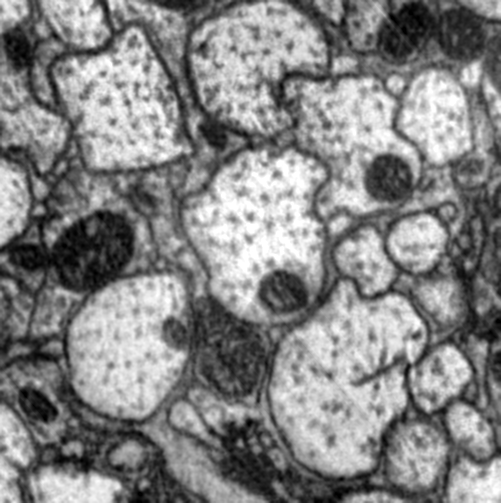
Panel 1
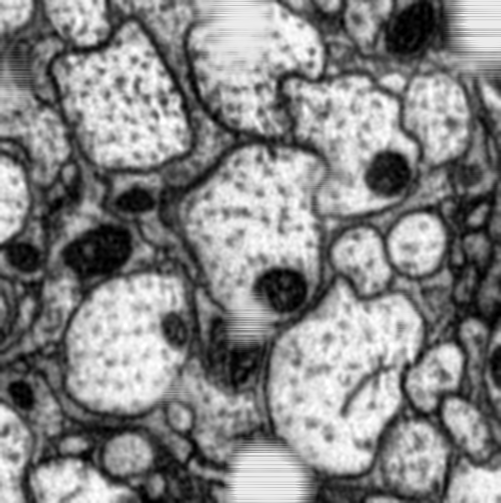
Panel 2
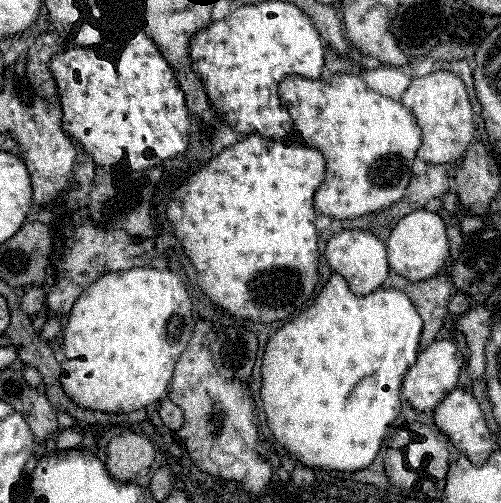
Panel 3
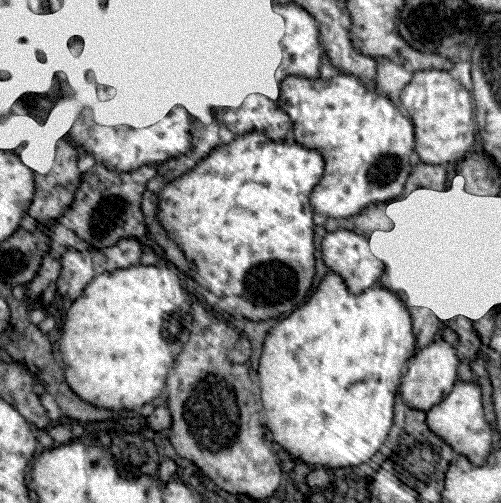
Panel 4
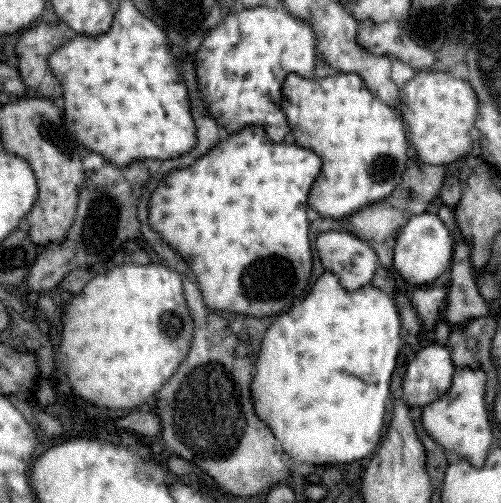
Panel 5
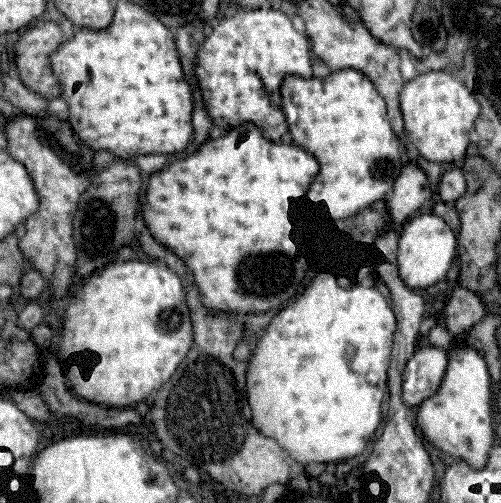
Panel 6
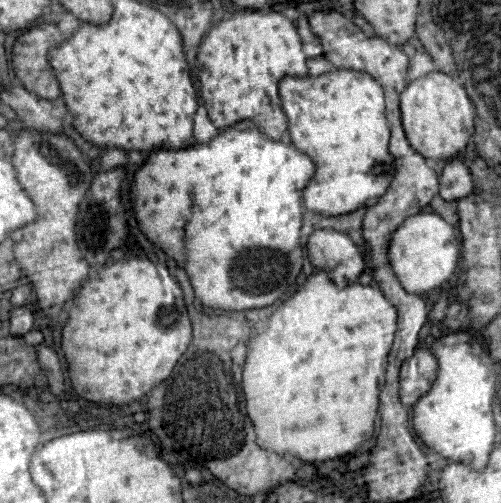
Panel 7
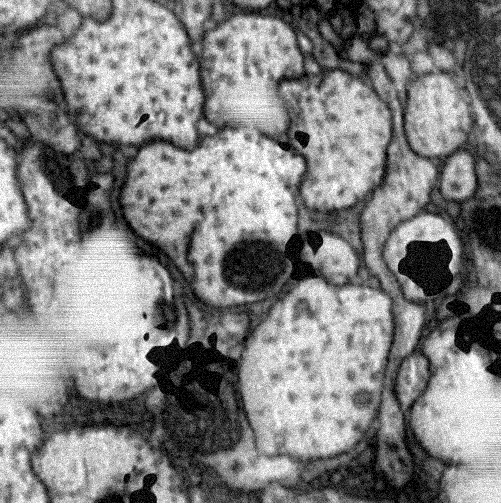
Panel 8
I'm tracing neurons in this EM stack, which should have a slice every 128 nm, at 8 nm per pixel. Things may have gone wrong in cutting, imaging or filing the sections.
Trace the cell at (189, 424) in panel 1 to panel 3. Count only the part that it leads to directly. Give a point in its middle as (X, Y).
(171, 416)

